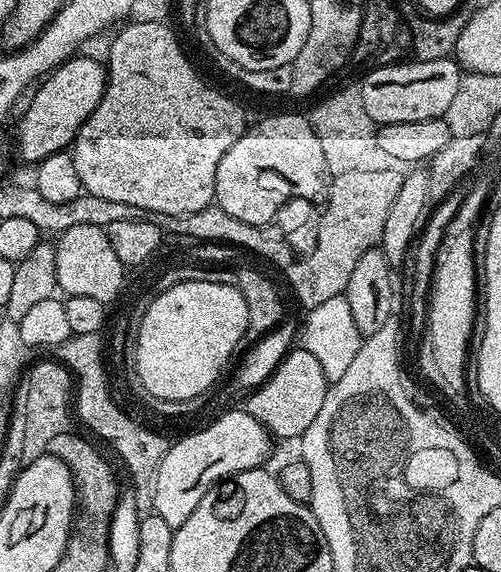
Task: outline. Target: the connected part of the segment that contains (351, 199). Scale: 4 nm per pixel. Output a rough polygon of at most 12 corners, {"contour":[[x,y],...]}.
{"contour":[[396,170],[333,177],[322,236],[284,278],[298,300],[345,293],[381,241]]}

